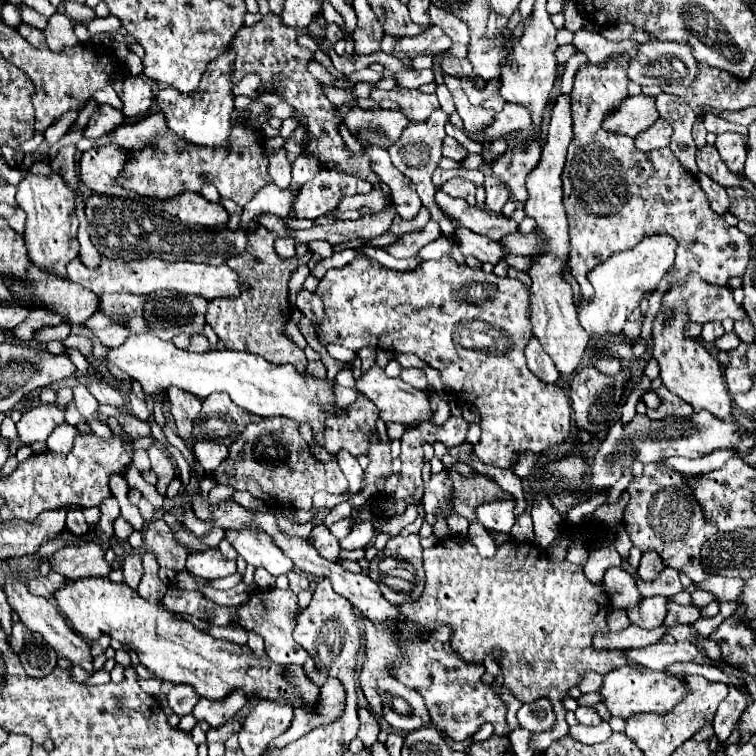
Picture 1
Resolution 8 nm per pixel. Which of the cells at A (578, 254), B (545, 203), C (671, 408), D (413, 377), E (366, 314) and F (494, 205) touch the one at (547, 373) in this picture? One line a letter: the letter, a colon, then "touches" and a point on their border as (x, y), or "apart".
A: apart
B: touches (547, 353)
C: apart
D: apart
E: touches (530, 369)
F: apart

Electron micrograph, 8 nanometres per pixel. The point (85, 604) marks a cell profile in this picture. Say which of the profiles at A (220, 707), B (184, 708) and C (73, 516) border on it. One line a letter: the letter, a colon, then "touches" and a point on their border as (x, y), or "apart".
A: touches (226, 696)
B: touches (189, 686)
C: apart

